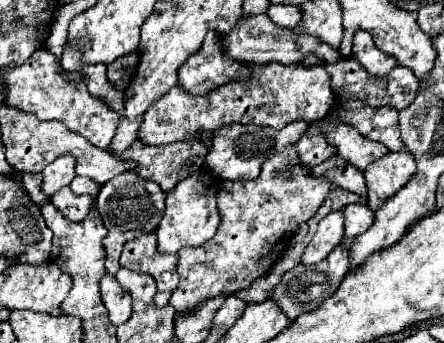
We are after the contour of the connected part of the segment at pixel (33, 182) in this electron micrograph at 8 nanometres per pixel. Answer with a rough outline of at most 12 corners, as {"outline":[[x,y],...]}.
{"outline":[[23,174],[23,186],[33,202],[43,206],[45,194],[39,192],[41,174]]}

